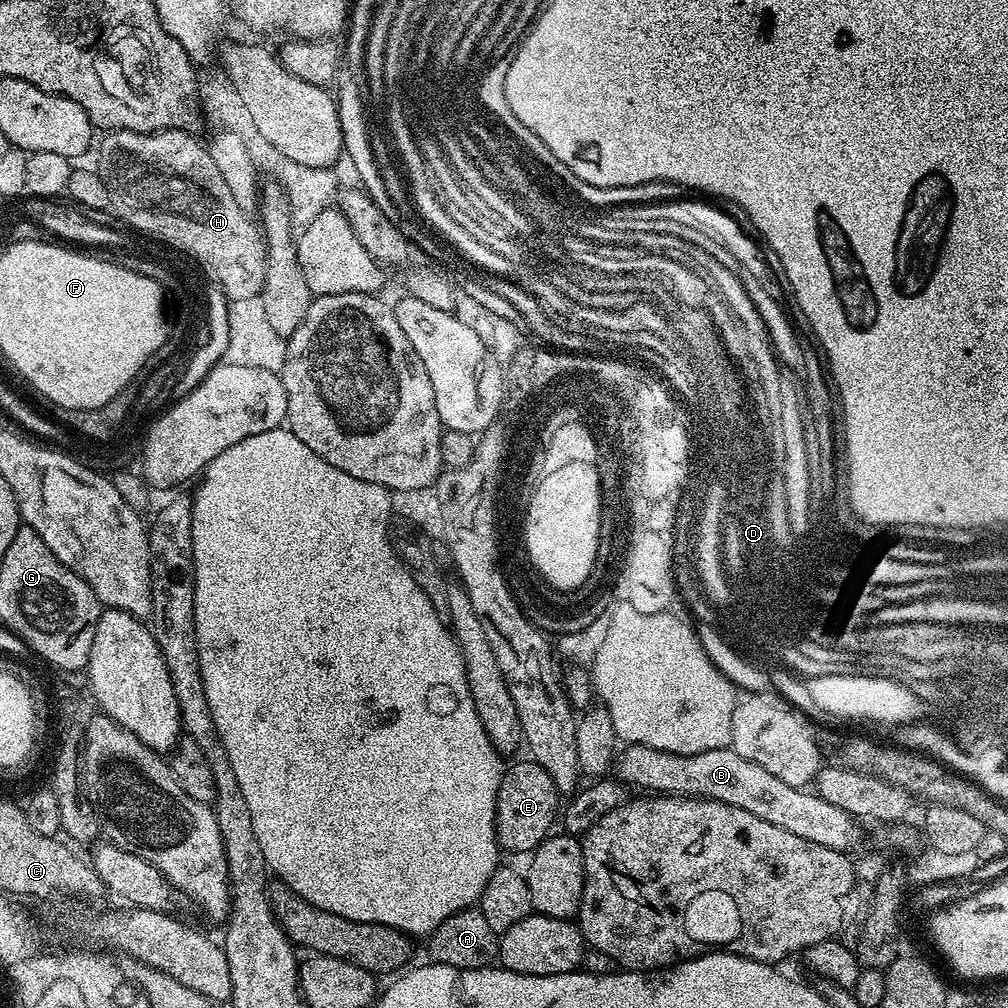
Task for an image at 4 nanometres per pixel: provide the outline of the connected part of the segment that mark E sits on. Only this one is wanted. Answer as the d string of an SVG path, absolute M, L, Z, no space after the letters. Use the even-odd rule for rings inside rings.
M525 758L520 760L516 765L509 767L505 771L502 778L502 786L498 790L498 798L496 799L496 839L500 841L501 849L512 852L525 852L531 854L541 842L548 839L553 831L552 823L557 823L558 809L562 804L562 793L554 786L554 778L550 778L550 774L546 774L546 770L535 760Z

